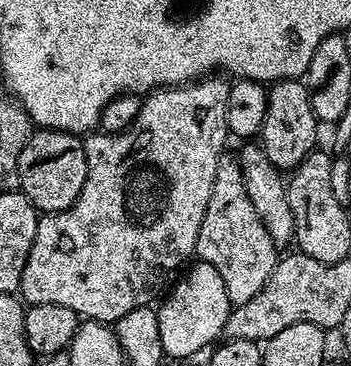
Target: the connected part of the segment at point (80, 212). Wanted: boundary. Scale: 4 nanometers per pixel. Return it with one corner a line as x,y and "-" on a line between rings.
206,76
188,84
167,86
152,91
142,101
141,111
137,119
133,121
132,128
123,130
119,134
93,132
84,139
85,155
89,167
87,168
87,180
83,184
83,192
79,196
79,200
75,200
75,204
71,204
71,208
67,208
63,212
41,214
37,220
35,240
31,244
27,264
21,273
21,285
19,287
20,297
29,306
35,304
63,304
74,310
82,319
116,324
121,317
126,316
127,312
131,312
132,309
149,306
153,302
151,301
152,298
157,293
160,295
166,289
170,279
194,257
197,241
199,240
199,228
203,224
203,216
207,212
207,200
211,200
211,184
215,184
215,168
219,168
219,160
222,154
226,153
225,141
230,141
231,138
229,125
227,124
230,83
224,77
221,77
222,79
217,77
221,76

